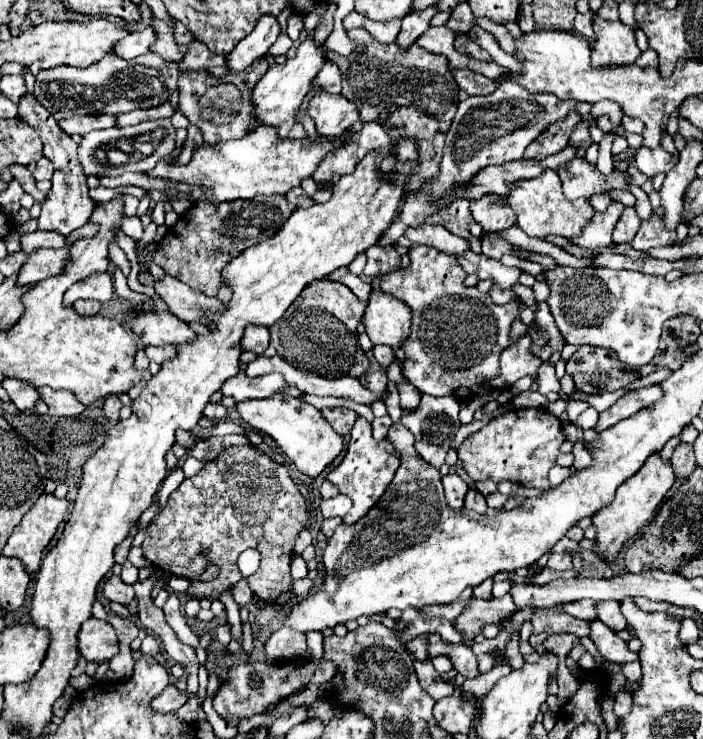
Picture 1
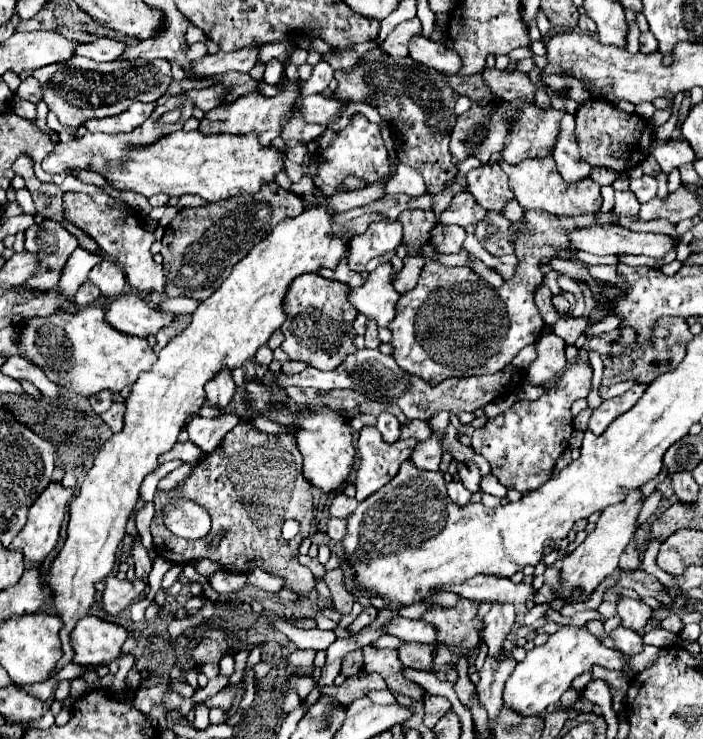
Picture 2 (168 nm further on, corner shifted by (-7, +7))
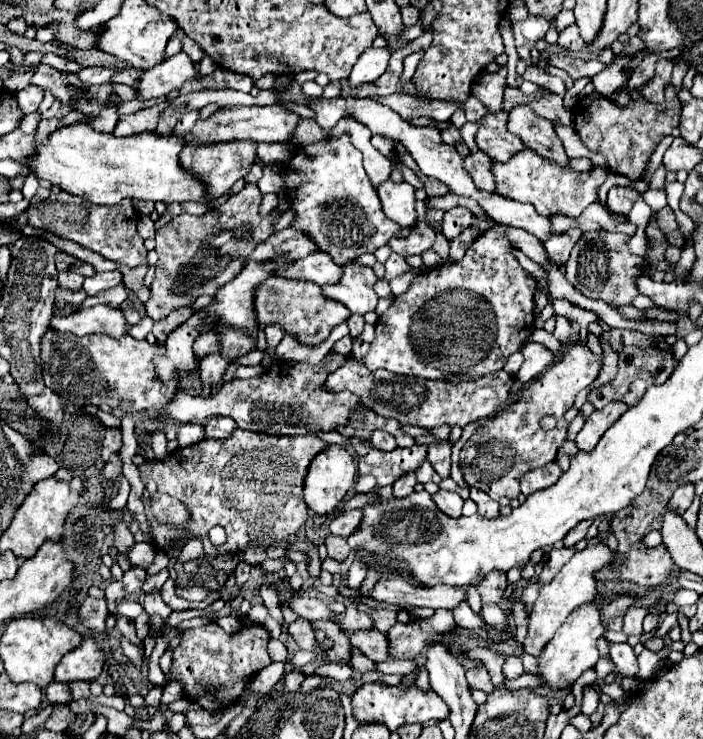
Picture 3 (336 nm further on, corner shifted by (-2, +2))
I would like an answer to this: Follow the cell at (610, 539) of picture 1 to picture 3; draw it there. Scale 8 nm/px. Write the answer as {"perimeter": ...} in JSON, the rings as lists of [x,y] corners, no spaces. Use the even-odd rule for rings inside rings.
{"perimeter":[[[605,543],[589,545],[581,551],[575,551],[575,555],[561,567],[561,571],[553,577],[553,581],[541,587],[541,593],[539,593],[537,601],[533,603],[533,613],[529,615],[529,627],[527,627],[529,631],[527,631],[527,637],[525,637],[523,651],[537,657],[543,651],[543,647],[551,641],[555,631],[567,621],[567,617],[579,605],[595,599],[595,595],[597,595],[595,573],[601,571],[603,567],[607,567],[611,561],[613,561],[613,551]]]}

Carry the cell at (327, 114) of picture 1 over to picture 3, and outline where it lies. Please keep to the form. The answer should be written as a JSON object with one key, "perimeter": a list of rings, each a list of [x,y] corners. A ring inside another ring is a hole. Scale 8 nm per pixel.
{"perimeter":[[[275,103],[267,107],[229,107],[215,111],[209,119],[197,121],[195,127],[183,135],[187,143],[219,143],[219,141],[233,141],[233,139],[251,139],[257,143],[287,143],[293,139],[293,127],[297,127],[297,121],[301,121],[301,115],[295,111],[289,111],[287,107]]]}

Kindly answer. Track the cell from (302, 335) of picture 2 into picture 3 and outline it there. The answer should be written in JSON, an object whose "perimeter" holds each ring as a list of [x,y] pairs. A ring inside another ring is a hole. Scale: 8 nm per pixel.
{"perimeter":[[[269,277],[259,289],[255,297],[255,309],[257,309],[257,319],[261,325],[281,325],[285,333],[291,333],[297,337],[299,343],[303,345],[319,345],[323,343],[331,329],[339,323],[343,323],[351,313],[345,305],[327,299],[321,293],[319,285],[313,285],[309,281],[297,281],[297,279],[287,279],[287,277]]]}

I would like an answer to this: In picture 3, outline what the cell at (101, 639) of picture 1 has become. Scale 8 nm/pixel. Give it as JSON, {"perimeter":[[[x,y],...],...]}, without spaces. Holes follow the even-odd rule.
{"perimeter":[[[83,637],[79,649],[69,651],[55,669],[55,681],[93,681],[105,667],[105,651],[93,637]]]}

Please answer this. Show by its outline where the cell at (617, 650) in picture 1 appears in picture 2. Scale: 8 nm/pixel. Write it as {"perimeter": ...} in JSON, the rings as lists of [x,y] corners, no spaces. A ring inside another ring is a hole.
{"perimeter":[[[624,626],[616,628],[610,636],[614,638],[618,650],[620,650],[622,654],[626,654],[626,656],[636,656],[636,654],[640,654],[642,648],[644,648],[642,638],[640,638],[634,630],[628,630],[628,628],[624,628]]]}

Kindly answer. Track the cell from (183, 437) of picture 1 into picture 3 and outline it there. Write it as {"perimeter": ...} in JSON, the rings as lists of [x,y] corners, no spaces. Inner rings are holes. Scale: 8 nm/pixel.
{"perimeter":[[[213,417],[207,425],[205,425],[205,437],[209,439],[225,439],[231,435],[231,431],[235,429],[235,421],[231,417]]]}

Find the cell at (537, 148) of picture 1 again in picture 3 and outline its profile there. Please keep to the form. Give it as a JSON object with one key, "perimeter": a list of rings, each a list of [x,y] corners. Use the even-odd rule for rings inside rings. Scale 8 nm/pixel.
{"perimeter":[[[499,111],[497,115],[485,115],[479,121],[479,131],[475,135],[477,147],[495,161],[509,161],[509,157],[525,149],[525,143],[517,135],[509,133],[507,121],[507,111]]]}

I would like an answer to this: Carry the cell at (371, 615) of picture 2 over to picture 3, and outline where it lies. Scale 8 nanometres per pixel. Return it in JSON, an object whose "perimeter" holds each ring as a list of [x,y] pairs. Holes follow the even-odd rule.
{"perimeter":[[[361,559],[353,561],[353,565],[351,565],[349,573],[347,573],[347,587],[349,589],[359,589],[361,583],[363,583],[363,579],[365,579],[365,575],[367,575],[365,563]]]}

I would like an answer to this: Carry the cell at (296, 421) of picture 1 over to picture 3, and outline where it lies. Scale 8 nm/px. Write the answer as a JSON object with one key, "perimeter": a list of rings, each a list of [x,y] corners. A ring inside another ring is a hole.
{"perimeter":[[[327,445],[321,453],[317,453],[317,457],[313,457],[313,461],[307,469],[307,477],[305,477],[305,485],[303,485],[305,503],[317,515],[329,515],[339,505],[339,501],[347,495],[347,491],[353,489],[355,479],[357,479],[357,463],[347,453],[347,449],[341,445]]]}

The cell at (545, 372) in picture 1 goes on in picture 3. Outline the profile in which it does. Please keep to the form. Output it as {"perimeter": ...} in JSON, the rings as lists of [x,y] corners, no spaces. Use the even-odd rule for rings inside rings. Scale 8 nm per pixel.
{"perimeter":[[[525,343],[521,353],[525,355],[525,361],[517,373],[517,379],[523,385],[529,383],[531,379],[535,379],[537,375],[545,373],[555,363],[555,355],[541,343]]]}

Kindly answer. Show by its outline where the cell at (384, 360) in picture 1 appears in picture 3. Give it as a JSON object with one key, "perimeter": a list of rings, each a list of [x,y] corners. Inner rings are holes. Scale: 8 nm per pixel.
{"perimeter":[[[351,315],[347,319],[347,325],[349,325],[349,331],[351,331],[351,337],[357,339],[361,333],[363,333],[363,327],[365,327],[365,319],[361,315]]]}

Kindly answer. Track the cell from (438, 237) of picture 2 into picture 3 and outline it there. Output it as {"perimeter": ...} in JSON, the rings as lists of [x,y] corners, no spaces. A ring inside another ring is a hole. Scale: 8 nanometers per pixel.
{"perimeter":[[[418,218],[414,230],[407,239],[397,239],[397,237],[393,237],[393,241],[389,241],[387,245],[389,245],[395,253],[399,253],[399,255],[405,257],[409,255],[421,255],[423,251],[431,249],[433,243],[435,243],[435,231]]]}

